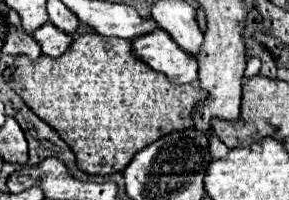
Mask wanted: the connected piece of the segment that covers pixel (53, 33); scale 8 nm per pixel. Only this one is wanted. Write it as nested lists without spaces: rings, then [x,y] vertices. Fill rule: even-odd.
[[[50,22],[40,26],[32,36],[34,36],[34,40],[38,40],[42,54],[46,54],[50,58],[58,58],[72,44],[72,36],[62,34],[62,30],[58,30]]]

